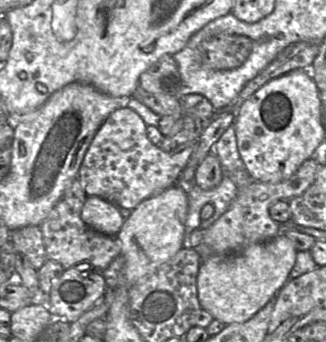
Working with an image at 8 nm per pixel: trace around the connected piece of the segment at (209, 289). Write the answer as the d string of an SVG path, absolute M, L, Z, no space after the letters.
M283 232L268 241L250 245L239 253L204 257L197 276L201 308L225 325L249 320L290 280L296 257L297 250Z

